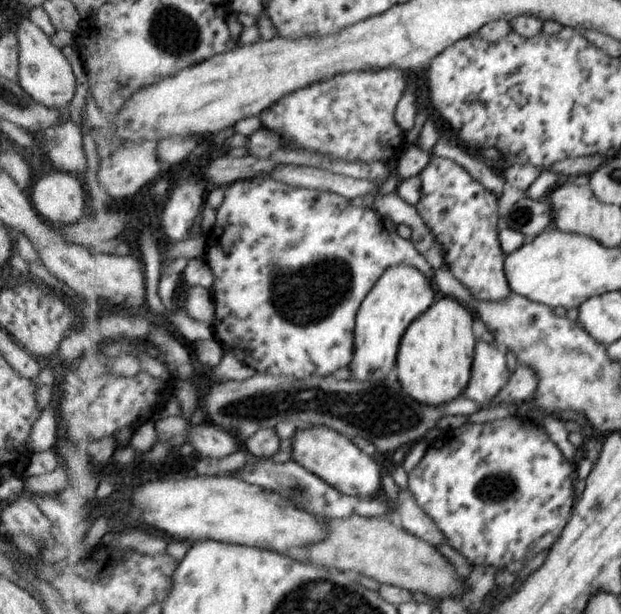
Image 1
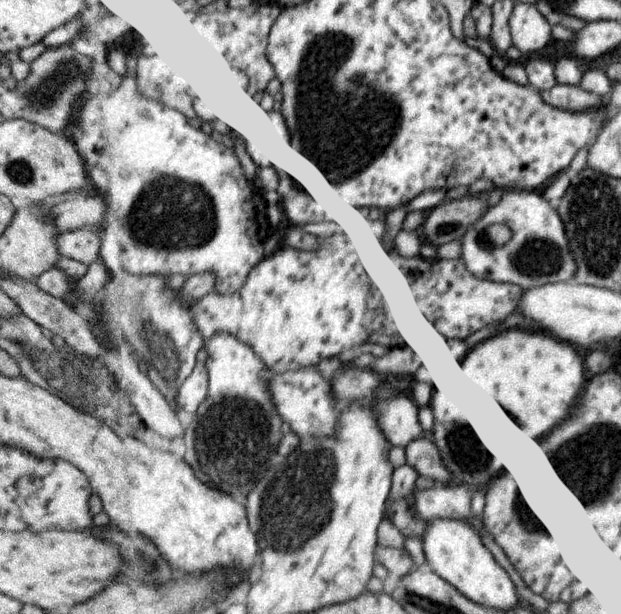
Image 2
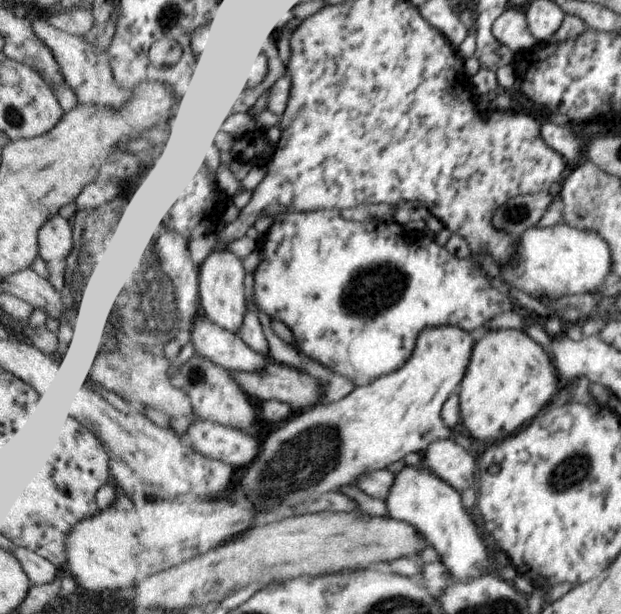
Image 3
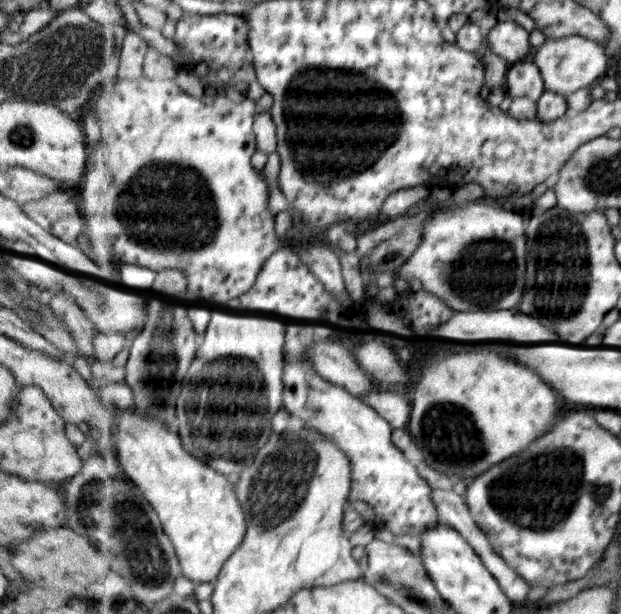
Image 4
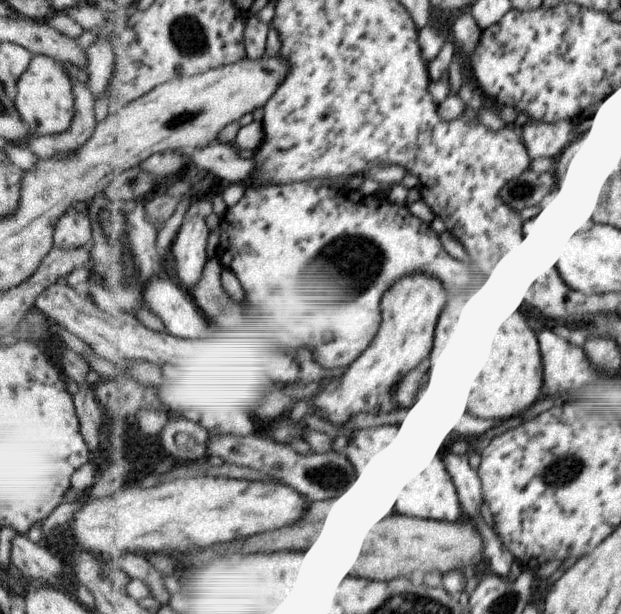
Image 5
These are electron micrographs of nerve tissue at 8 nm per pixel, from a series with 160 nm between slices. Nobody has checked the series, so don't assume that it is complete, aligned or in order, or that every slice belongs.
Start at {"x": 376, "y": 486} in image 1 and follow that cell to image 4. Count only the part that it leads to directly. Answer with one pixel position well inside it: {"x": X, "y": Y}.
{"x": 473, "y": 590}

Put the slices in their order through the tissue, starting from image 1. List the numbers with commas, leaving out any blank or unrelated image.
1, 5, 3, 2, 4

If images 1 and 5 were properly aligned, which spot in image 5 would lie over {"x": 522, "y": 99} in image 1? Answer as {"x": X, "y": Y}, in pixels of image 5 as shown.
{"x": 525, "y": 72}

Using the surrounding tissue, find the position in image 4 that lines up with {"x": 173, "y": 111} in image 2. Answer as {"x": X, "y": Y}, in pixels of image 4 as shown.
{"x": 178, "y": 89}

